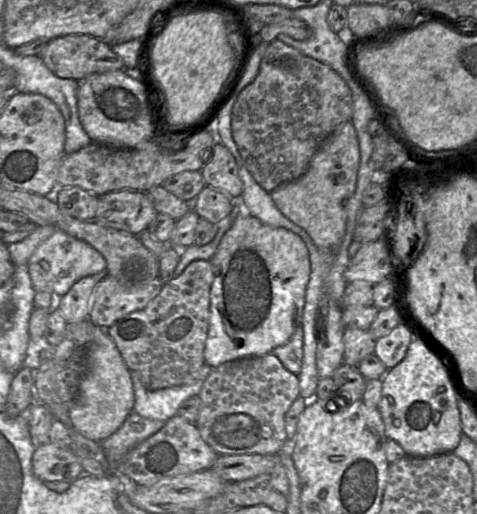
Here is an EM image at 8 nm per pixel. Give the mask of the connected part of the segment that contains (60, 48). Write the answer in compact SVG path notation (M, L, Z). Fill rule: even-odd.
M71 34L52 39L40 52L39 56L54 75L76 81L94 73L125 69L123 60L111 50L111 46L101 39L83 34Z

